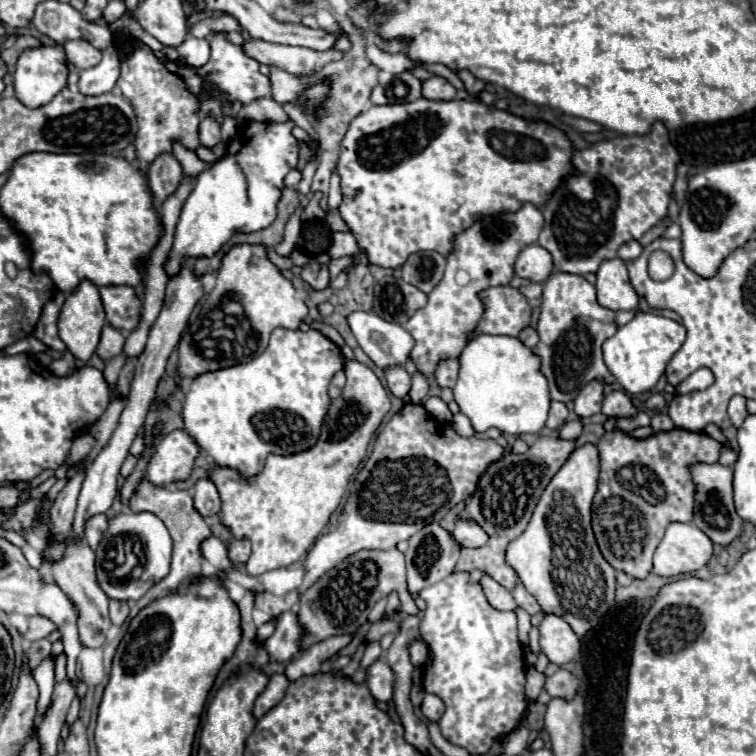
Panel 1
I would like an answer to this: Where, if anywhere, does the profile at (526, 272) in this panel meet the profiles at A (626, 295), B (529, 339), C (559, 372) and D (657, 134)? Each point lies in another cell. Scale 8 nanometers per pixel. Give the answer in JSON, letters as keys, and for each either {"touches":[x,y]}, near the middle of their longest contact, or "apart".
{"A":"apart","B":"apart","C":{"touches":[547,276]},"D":{"touches":[548,252]}}

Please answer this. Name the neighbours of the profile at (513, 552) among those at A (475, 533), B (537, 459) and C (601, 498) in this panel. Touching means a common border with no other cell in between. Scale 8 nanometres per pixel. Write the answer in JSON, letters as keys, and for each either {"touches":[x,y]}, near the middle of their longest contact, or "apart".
{"A":"apart","B":{"touches":[531,516]},"C":{"touches":[591,514]}}

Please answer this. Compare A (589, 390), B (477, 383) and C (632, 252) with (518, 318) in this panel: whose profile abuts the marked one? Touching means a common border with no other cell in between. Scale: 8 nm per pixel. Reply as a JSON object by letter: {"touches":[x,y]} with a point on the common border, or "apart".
{"A":"apart","B":{"touches":[492,334]},"C":"apart"}

